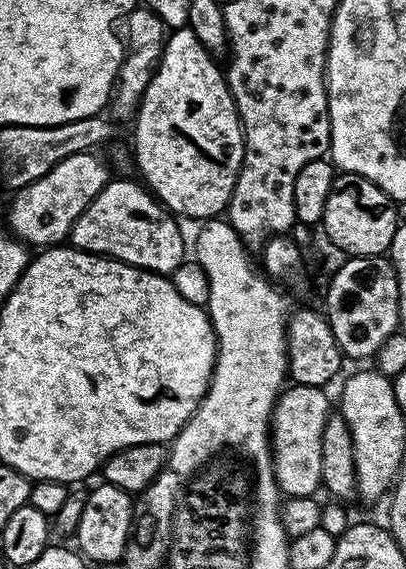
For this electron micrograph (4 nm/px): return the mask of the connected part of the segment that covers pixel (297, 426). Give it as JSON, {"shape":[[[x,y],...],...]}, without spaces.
{"shape":[[[290,385],[279,394],[272,416],[272,450],[281,494],[286,497],[313,496],[322,487],[320,477],[320,439],[332,408],[327,392],[321,387]]]}

